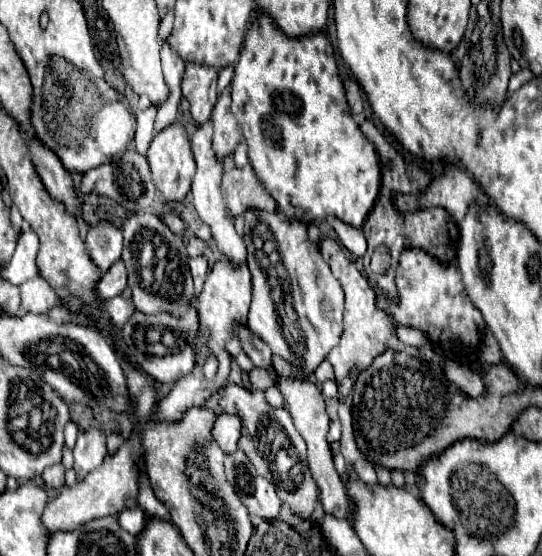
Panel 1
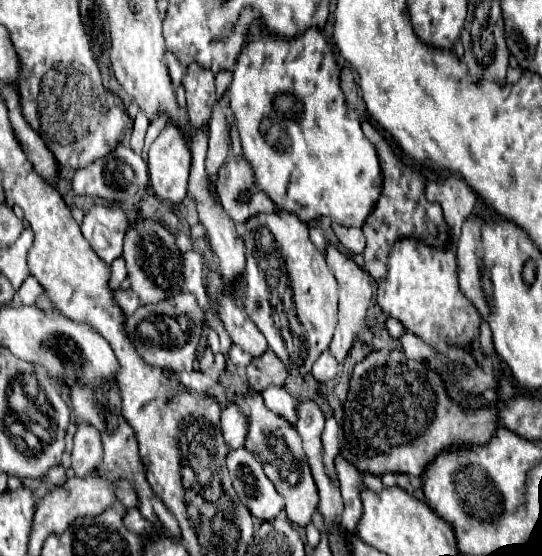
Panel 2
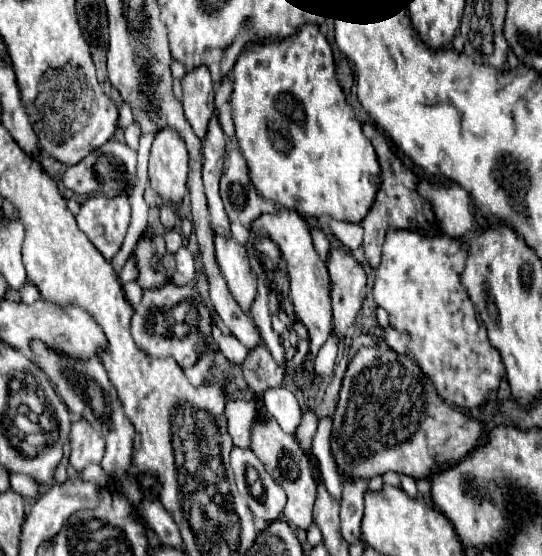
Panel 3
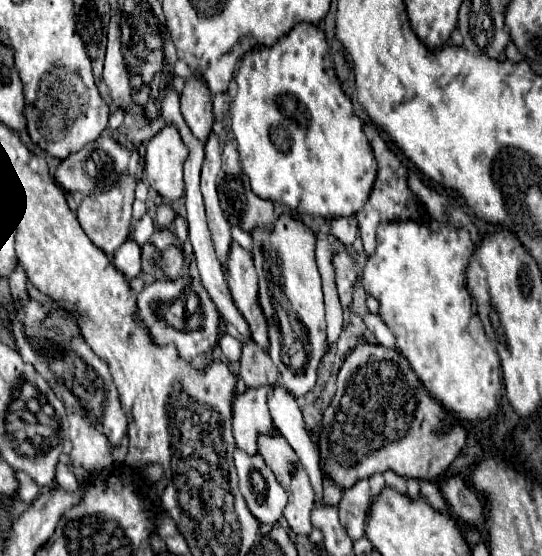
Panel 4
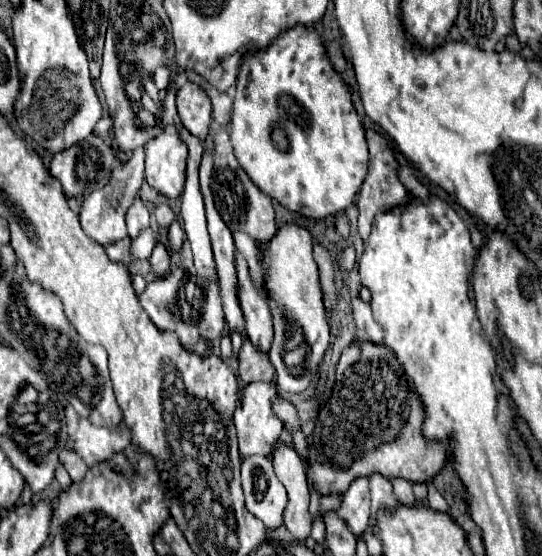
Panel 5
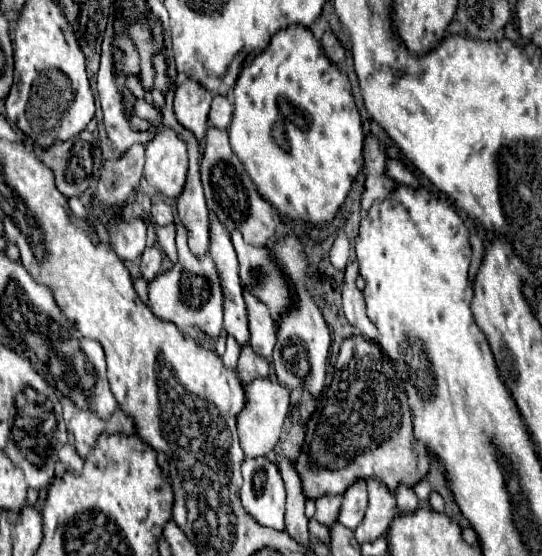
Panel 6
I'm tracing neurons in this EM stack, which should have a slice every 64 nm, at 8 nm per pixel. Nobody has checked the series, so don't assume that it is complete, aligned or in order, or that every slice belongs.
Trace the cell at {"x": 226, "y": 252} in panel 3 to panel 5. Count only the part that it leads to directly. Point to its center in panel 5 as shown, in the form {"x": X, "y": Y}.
{"x": 259, "y": 318}

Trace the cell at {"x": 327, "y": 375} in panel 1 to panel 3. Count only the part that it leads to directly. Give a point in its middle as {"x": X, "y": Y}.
{"x": 325, "y": 364}

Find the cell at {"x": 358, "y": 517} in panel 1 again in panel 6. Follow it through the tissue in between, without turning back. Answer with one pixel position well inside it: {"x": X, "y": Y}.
{"x": 429, "y": 555}

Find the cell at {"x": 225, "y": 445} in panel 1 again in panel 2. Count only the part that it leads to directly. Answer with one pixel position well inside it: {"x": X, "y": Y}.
{"x": 234, "y": 423}

